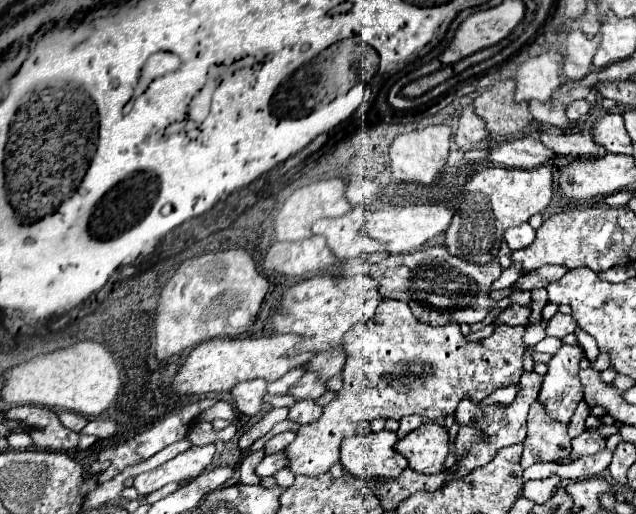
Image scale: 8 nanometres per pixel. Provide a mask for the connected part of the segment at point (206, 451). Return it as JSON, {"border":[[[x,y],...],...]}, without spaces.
{"border":[[[215,445],[191,447],[189,451],[173,457],[171,461],[159,465],[157,469],[137,475],[135,489],[141,495],[147,495],[147,493],[153,493],[153,491],[169,485],[169,483],[187,485],[209,467],[213,455],[215,455]]]}

